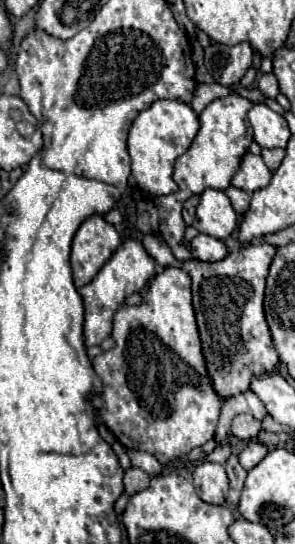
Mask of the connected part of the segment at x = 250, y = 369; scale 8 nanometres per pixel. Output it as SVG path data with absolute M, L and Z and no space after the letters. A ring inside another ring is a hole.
M258 242L240 248L234 256L226 256L220 262L184 262L184 270L192 278L194 310L208 362L208 374L212 374L216 394L222 398L248 390L250 378L258 372L278 372L278 358L262 308L266 276L274 254L276 248L272 244Z

